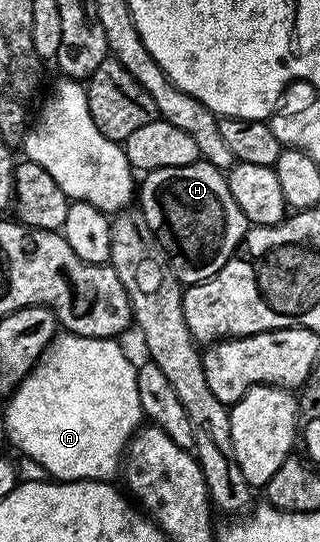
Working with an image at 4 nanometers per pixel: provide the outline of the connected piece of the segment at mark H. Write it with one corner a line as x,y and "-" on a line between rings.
202,158
189,166
158,168
146,173
137,188
137,204
145,222
149,222
149,230
153,230
159,244
167,251
171,269
179,283
184,286
213,278
213,274
217,274
217,270
221,270
221,266
225,266
225,262
229,262
240,251
243,235
249,227
247,215
241,206
237,206
237,198
233,198
229,190
226,175

